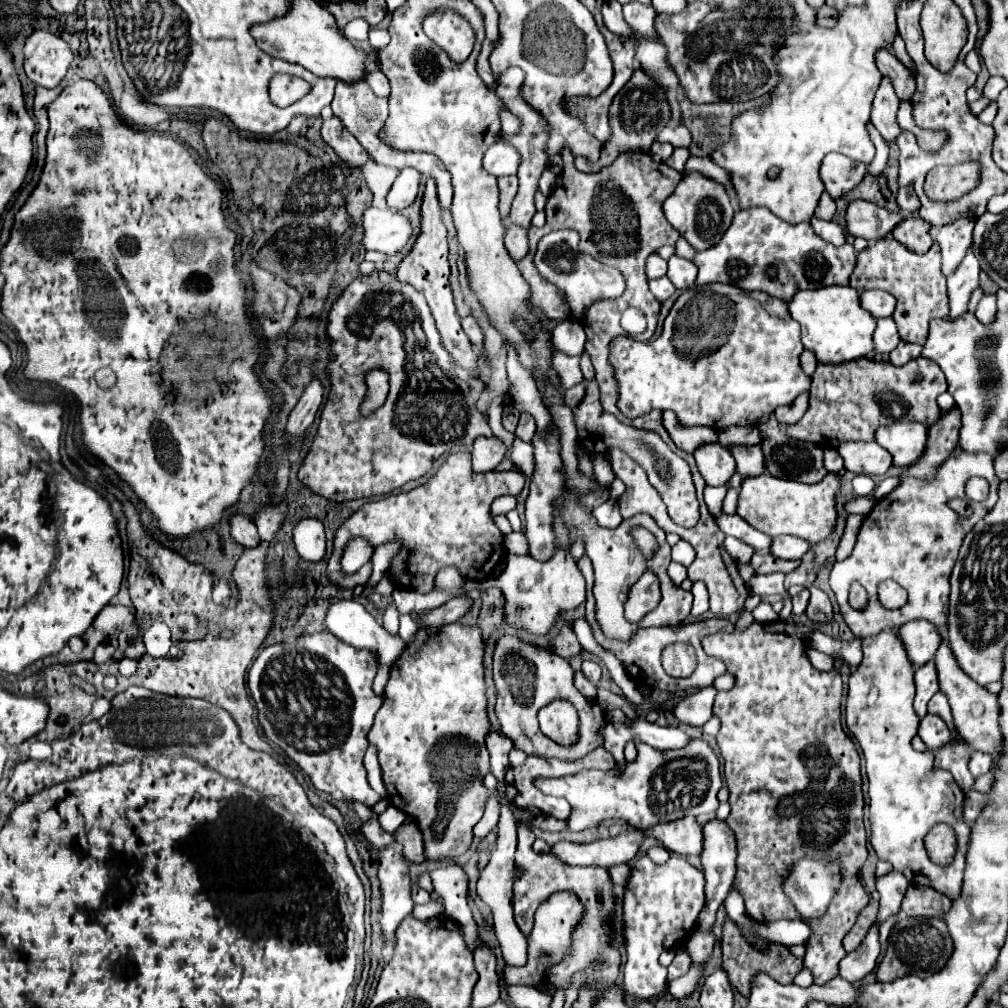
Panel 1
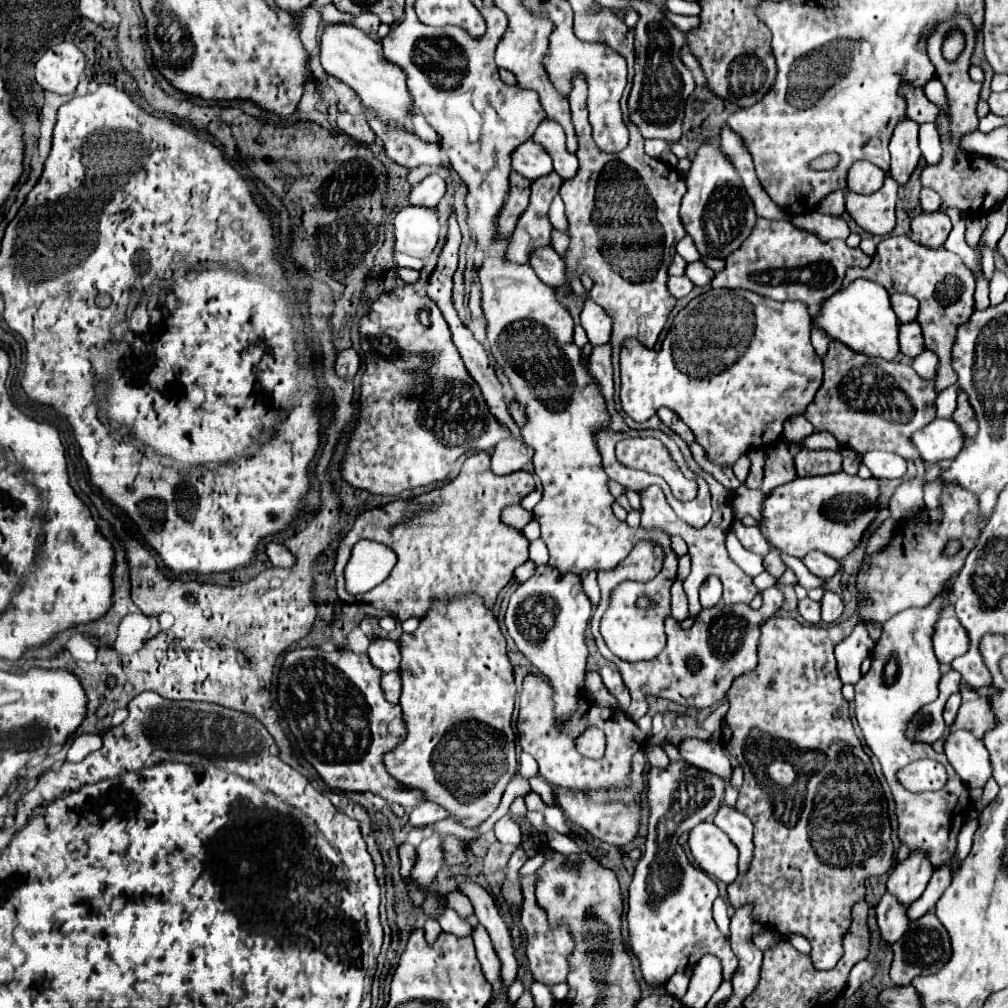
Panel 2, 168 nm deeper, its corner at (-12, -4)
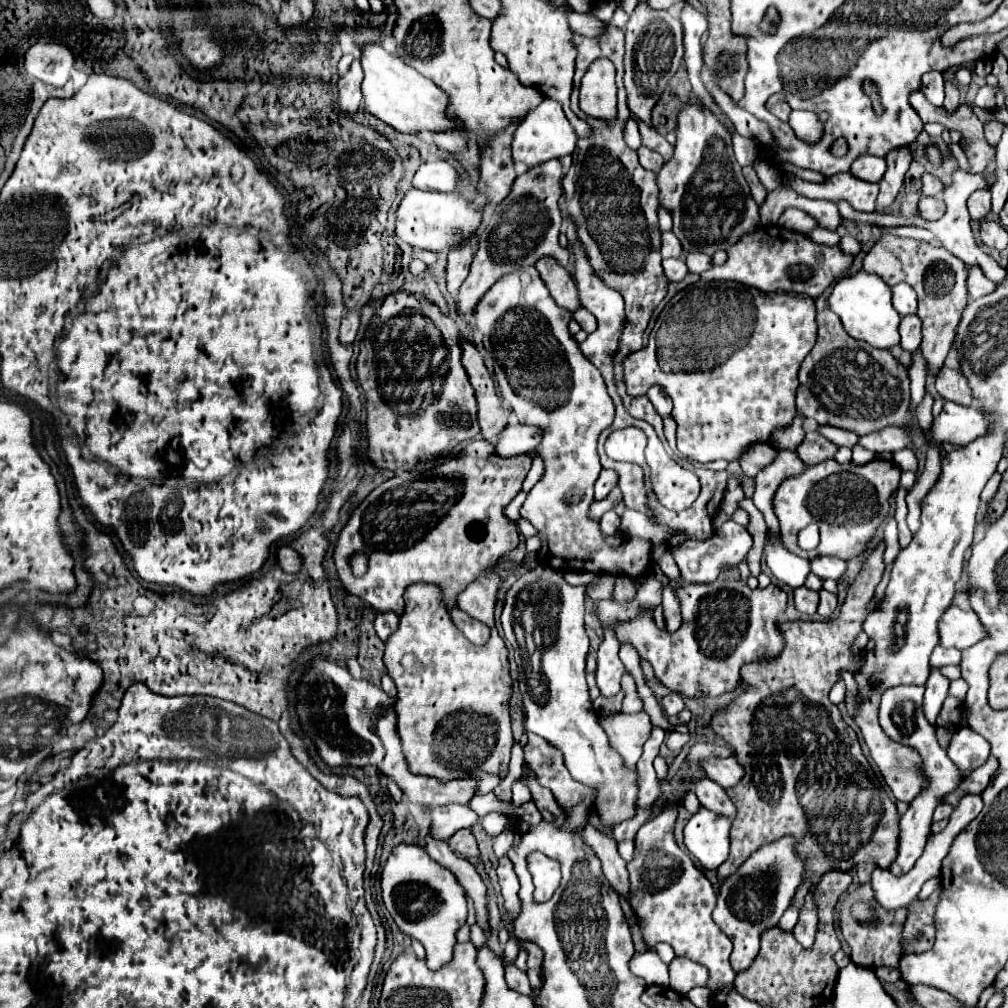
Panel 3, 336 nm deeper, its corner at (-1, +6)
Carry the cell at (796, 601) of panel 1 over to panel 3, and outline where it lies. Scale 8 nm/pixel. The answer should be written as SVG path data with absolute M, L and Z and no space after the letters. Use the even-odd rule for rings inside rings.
M805 586L795 588L795 606L803 614L815 614L819 606L819 592L807 590Z

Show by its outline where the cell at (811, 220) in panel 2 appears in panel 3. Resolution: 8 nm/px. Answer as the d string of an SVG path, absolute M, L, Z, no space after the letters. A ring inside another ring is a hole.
M789 208L789 210L785 210L781 214L779 226L795 230L795 232L801 232L801 234L807 234L807 232L811 232L817 226L817 222L809 214L805 214L805 212L797 210L797 208Z

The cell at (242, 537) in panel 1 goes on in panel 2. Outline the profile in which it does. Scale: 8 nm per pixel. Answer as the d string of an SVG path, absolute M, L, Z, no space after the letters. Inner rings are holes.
M278 542L266 544L266 556L274 566L280 566L280 568L290 568L294 564L294 556L288 552L284 544L278 544Z

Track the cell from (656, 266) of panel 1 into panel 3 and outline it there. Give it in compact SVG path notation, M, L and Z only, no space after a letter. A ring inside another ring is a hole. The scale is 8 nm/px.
M673 232L661 234L661 256L663 258L679 258L681 256L681 244L677 242L677 236Z

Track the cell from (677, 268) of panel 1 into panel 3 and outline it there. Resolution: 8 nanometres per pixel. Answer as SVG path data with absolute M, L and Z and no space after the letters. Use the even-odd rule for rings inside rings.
M689 254L687 256L687 266L689 266L689 272L701 274L701 272L705 272L713 266L713 260L705 254Z

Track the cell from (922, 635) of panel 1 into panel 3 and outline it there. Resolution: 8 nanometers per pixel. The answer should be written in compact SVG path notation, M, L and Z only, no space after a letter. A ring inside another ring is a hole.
M949 606L939 622L939 638L941 646L965 650L983 638L987 632L973 610L961 610L959 606Z

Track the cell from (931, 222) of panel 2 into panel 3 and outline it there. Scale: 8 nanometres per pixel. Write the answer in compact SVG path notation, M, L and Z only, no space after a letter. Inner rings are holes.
M921 198L919 212L925 220L937 220L941 214L945 214L945 202L941 198Z

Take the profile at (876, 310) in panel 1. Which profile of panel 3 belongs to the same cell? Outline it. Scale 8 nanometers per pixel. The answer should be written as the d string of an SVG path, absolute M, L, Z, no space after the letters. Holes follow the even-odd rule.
M905 282L893 286L893 306L901 316L915 314L917 312L917 294L915 294L915 290Z

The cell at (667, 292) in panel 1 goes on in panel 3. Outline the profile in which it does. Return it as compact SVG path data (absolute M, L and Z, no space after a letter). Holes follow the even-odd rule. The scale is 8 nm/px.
M667 258L663 260L663 270L665 270L665 276L671 280L671 282L679 282L687 276L687 264L683 258Z

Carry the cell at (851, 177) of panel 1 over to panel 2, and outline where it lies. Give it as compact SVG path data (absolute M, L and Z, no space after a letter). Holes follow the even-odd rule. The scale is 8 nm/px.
M858 160L848 168L846 174L848 190L858 194L872 194L884 184L884 170L874 166L872 162Z

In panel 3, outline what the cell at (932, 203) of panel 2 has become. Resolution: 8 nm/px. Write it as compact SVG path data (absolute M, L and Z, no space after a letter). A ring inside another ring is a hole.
M933 174L923 176L923 194L925 196L937 196L943 190L945 190L945 184L937 176L933 176Z

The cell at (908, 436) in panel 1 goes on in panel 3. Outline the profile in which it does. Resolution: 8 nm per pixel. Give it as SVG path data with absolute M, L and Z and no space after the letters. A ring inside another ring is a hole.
M945 402L937 420L933 420L931 438L937 444L959 444L965 446L979 436L985 436L991 428L989 418L977 406L961 406Z

